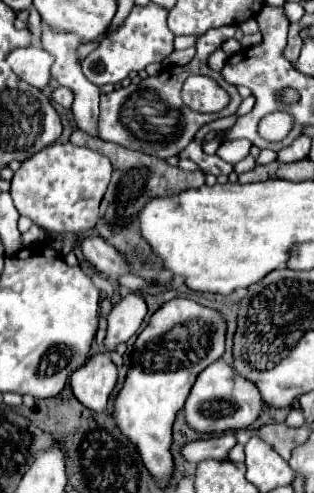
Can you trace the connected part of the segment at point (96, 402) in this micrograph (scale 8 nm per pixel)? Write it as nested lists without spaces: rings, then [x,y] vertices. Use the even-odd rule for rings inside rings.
[[[103,352],[89,356],[85,366],[71,374],[71,390],[75,398],[89,410],[101,412],[117,382],[117,366]]]

